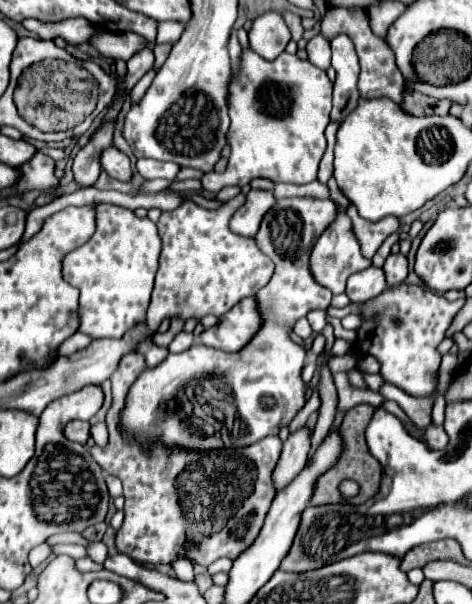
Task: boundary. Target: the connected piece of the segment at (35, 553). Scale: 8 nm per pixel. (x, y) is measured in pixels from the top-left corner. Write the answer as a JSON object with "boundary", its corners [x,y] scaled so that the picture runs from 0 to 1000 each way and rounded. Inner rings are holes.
{"boundary":[[[89,899],[89,902],[72,906],[72,909],[64,912],[64,935],[68,935],[68,939],[81,939],[81,935],[85,935],[89,929],[97,929],[106,919],[110,919],[110,902]]]}

